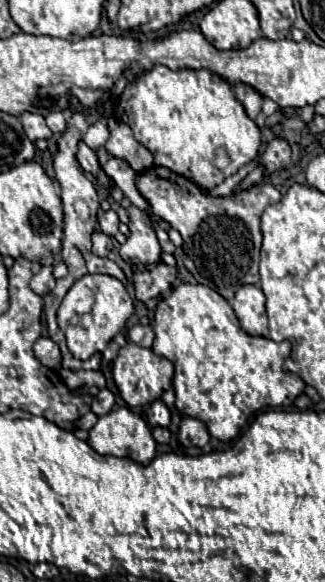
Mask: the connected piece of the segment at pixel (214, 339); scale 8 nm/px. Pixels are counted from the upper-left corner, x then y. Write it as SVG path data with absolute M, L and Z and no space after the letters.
M180 284L180 286L176 286L176 288L170 292L168 298L162 298L162 300L158 302L156 312L154 312L154 324L152 324L152 326L154 326L154 334L156 334L152 350L154 350L156 354L168 358L168 360L174 364L174 380L172 380L172 386L174 386L174 392L176 392L176 408L178 408L184 416L192 416L192 418L202 420L202 422L208 426L208 432L210 432L214 438L222 440L222 442L228 442L228 440L232 440L234 436L238 436L238 432L240 432L240 430L246 426L246 422L248 422L248 414L254 412L254 410L260 410L260 408L264 408L264 406L268 404L268 394L270 394L270 406L282 406L282 404L284 404L284 406L290 406L290 404L294 402L294 398L304 392L304 382L302 382L302 378L296 376L296 374L292 374L292 372L284 372L284 368L282 368L286 356L290 354L290 342L288 342L288 340L284 340L284 342L274 342L274 340L270 340L270 338L254 338L254 336L246 334L246 332L238 326L238 320L236 320L234 312L230 310L230 304L228 304L216 290L212 290L212 288L208 288L208 286L202 286L202 284Z

